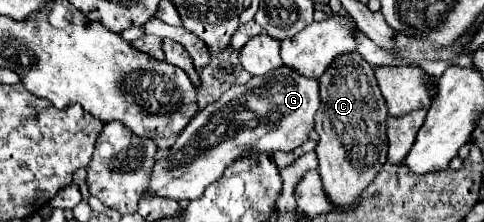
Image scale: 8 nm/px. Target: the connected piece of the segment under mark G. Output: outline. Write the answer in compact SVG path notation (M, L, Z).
M280 66L268 76L252 78L248 90L258 94L262 112L242 112L242 86L232 86L216 102L200 110L182 130L166 158L154 164L148 186L150 194L174 200L196 200L204 194L206 186L222 176L230 162L246 154L290 152L308 140L308 134L314 130L314 116L320 108L316 78L306 78L290 66Z

